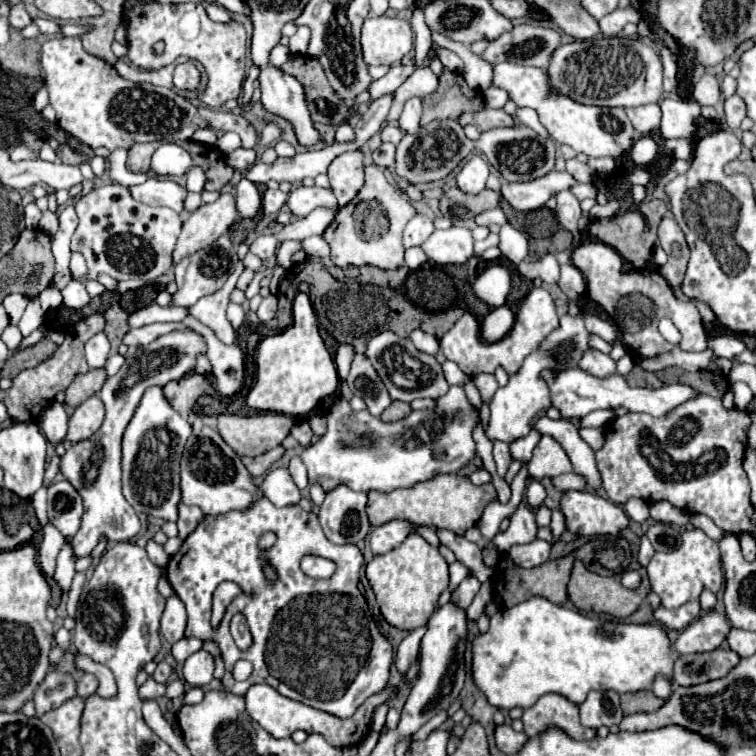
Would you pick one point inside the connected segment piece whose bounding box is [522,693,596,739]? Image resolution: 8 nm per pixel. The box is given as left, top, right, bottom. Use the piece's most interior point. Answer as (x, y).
(549, 710)

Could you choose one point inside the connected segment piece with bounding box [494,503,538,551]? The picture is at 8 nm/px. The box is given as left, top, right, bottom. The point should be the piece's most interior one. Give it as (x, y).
(523, 528)

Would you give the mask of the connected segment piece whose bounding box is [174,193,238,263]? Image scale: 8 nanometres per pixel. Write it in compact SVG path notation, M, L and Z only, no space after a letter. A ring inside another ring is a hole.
M222 193L218 201L202 205L196 211L192 211L184 219L182 233L174 249L174 263L178 263L184 255L192 255L202 247L212 245L220 235L228 233L236 219L238 211L234 197L230 193Z

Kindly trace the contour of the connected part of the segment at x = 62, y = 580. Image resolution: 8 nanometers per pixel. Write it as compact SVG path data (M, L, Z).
M64 545L58 555L58 565L56 565L56 573L54 573L54 581L62 587L62 591L70 589L74 573L76 571L74 571L74 561L72 561L72 549L70 549L70 545Z

